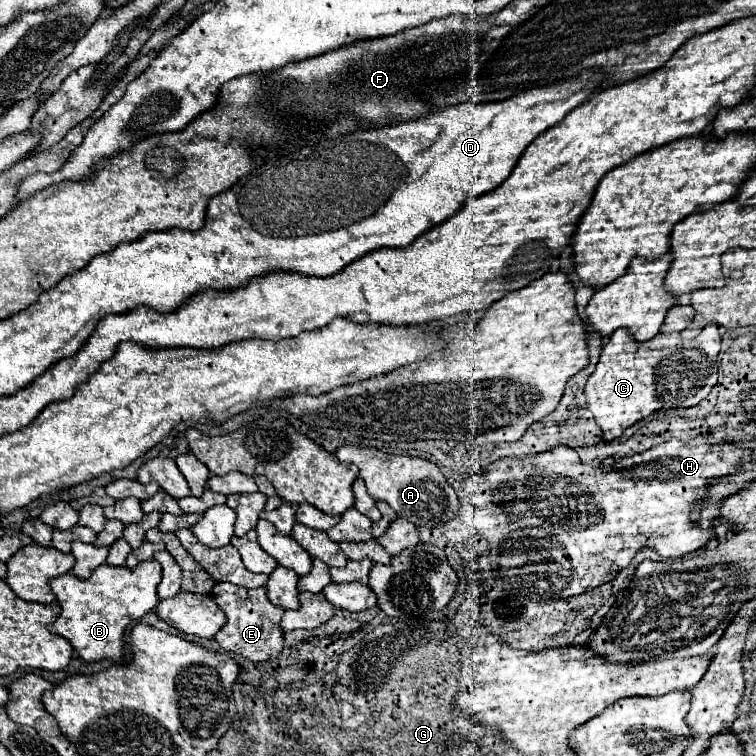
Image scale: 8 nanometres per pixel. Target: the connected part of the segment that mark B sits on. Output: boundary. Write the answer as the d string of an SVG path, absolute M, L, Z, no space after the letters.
M156 560L140 562L136 568L126 566L98 566L88 580L80 580L74 574L64 574L52 578L50 586L58 598L62 614L50 624L50 630L66 638L74 650L86 662L98 660L120 660L122 658L122 638L130 620L136 620L150 612L158 602L156 586L162 578L162 566Z

